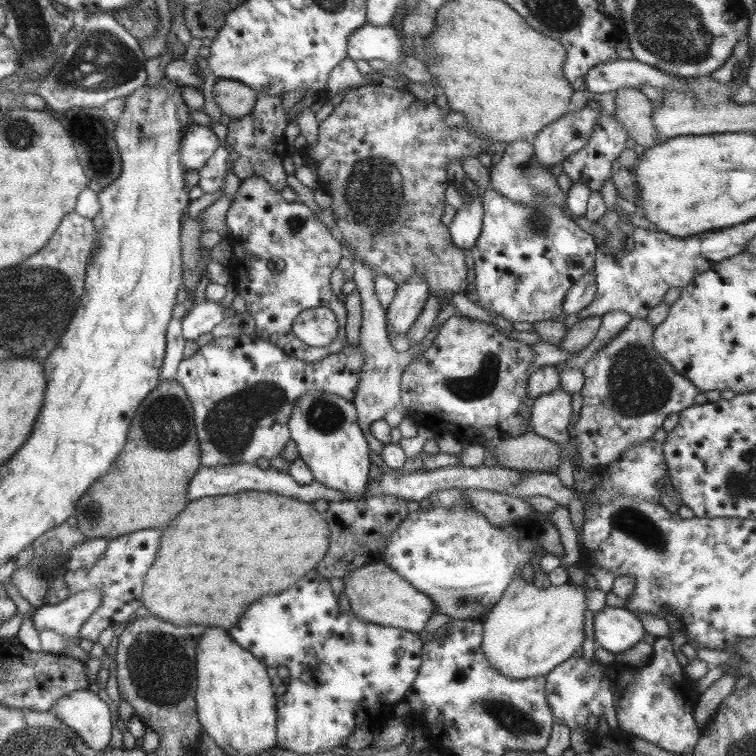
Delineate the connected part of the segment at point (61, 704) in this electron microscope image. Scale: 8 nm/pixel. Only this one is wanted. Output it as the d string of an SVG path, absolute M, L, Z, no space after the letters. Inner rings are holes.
M89 689L70 692L55 700L52 711L67 725L85 747L104 750L109 742L111 715L105 702L101 702Z

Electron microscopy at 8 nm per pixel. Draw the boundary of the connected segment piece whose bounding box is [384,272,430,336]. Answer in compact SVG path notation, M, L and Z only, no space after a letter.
M415 275L395 290L395 296L387 306L384 314L386 334L406 335L411 325L420 316L425 299L429 296L429 287L423 275Z

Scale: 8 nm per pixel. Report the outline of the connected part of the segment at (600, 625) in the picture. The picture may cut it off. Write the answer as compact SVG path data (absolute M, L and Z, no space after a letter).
M605 606L593 615L593 636L603 650L617 654L641 641L641 621L624 607Z

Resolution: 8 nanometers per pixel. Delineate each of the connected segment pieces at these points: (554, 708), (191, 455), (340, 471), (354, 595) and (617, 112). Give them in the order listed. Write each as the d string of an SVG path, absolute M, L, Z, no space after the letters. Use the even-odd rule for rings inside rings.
M667 637L654 639L646 667L602 664L595 657L587 661L582 656L570 656L545 677L545 695L554 722L562 722L569 731L579 727L594 733L604 718L610 729L617 728L630 742L638 738L669 755L692 755L701 738L693 718L697 692L683 674Z
M176 379L160 382L135 412L127 448L115 460L117 472L101 476L101 484L93 484L91 492L83 492L79 508L75 508L79 532L85 532L87 539L109 540L143 528L165 528L183 510L187 484L201 466L201 445L194 421L193 405L183 386Z
M309 392L299 399L291 412L288 420L290 438L295 442L298 457L307 465L311 471L312 478L320 482L324 487L335 489L344 494L345 499L359 500L365 496L367 468L369 468L369 448L367 441L361 436L361 429L355 422L355 408L352 402L343 400L342 397L327 395L323 393Z
M382 560L350 570L341 577L341 582L343 582L343 596L350 604L350 612L359 620L371 624L402 628L417 634L421 632L431 614L437 613L433 600L403 580L403 577Z
M620 88L614 90L614 116L627 131L628 138L644 149L651 148L661 143L652 125L651 109L652 104L647 97L637 88Z

